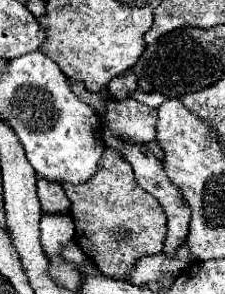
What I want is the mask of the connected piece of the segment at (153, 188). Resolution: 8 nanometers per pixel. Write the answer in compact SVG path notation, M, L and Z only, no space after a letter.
M107 131L103 133L103 141L105 141L107 147L113 147L115 151L119 151L119 153L131 163L137 183L139 183L147 193L151 193L151 195L163 205L163 209L165 209L165 213L167 213L167 239L165 239L165 247L163 247L163 251L167 251L169 255L173 255L175 249L179 247L179 243L187 237L189 221L191 221L191 211L189 211L189 207L185 205L185 199L183 199L181 191L179 191L179 189L167 179L161 161L159 161L155 155L151 155L143 145L135 145L135 147L131 147L131 145L127 145L127 143L123 143L123 141L119 141L119 139L115 139L115 137L109 135Z

